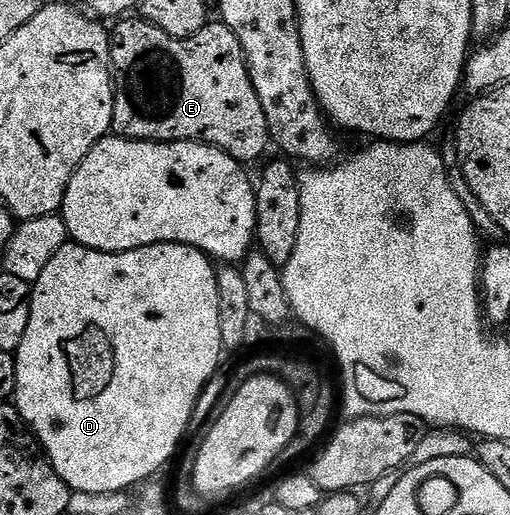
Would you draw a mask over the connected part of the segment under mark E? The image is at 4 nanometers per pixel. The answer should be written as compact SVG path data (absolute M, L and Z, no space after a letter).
M124 18L111 29L112 42L112 70L116 86L116 101L114 102L114 118L112 119L112 132L117 136L126 136L129 140L155 140L157 142L171 142L174 140L197 140L200 144L209 144L226 154L230 154L241 164L251 165L251 160L256 160L267 148L270 148L268 123L266 114L262 114L262 102L258 102L258 94L254 90L254 82L248 73L248 59L244 57L242 42L229 30L223 22L209 22L196 36L185 40L174 38L149 20L143 18Z

